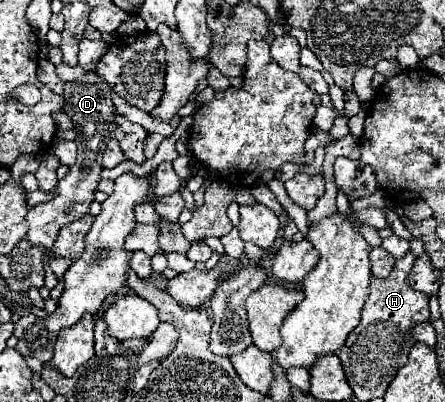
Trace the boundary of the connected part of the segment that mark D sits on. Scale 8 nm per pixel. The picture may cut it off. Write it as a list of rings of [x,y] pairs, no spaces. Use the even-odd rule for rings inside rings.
[[[87,72],[85,76],[73,80],[73,82],[65,82],[65,86],[63,86],[63,98],[65,98],[63,112],[75,124],[73,128],[77,132],[75,144],[79,148],[79,156],[77,156],[77,162],[71,166],[71,172],[63,180],[59,180],[59,184],[57,184],[59,194],[51,202],[29,208],[29,212],[25,216],[27,228],[29,228],[25,234],[25,240],[35,246],[43,246],[43,248],[51,250],[59,228],[89,212],[89,204],[93,202],[93,190],[97,190],[99,172],[103,170],[103,166],[101,166],[103,146],[107,144],[107,138],[113,136],[111,120],[117,114],[117,108],[113,106],[111,98],[107,94],[107,88],[109,88],[109,84],[95,72]]]

